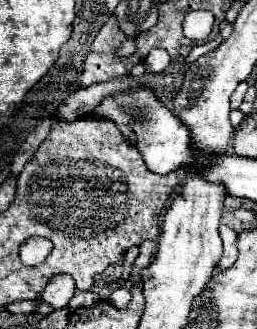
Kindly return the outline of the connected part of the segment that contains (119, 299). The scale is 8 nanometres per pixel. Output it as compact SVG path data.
M123 286L113 290L111 296L109 296L109 304L113 304L115 308L125 308L129 302L131 302L131 292L127 288L123 288Z

